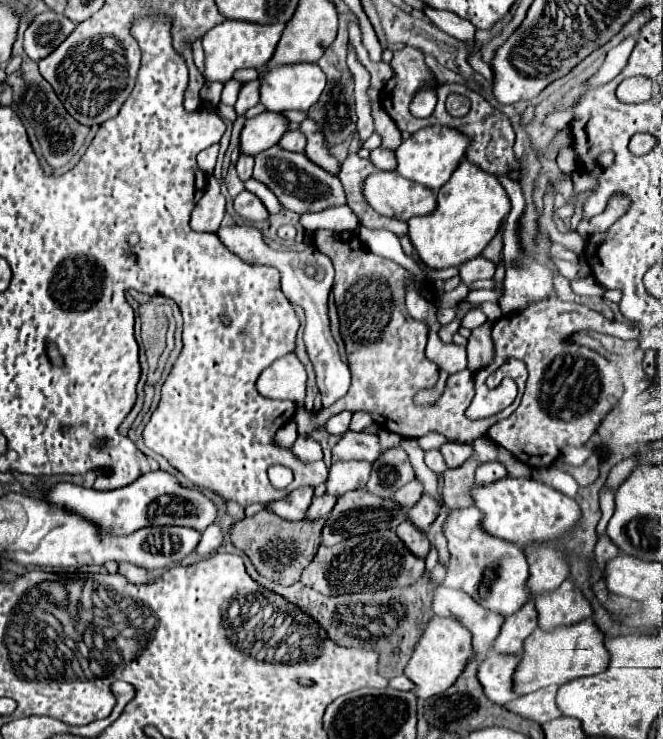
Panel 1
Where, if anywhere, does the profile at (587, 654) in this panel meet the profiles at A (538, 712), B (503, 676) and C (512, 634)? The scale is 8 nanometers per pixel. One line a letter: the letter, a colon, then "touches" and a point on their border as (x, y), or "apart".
A: touches (538, 689)
B: touches (513, 678)
C: touches (526, 638)

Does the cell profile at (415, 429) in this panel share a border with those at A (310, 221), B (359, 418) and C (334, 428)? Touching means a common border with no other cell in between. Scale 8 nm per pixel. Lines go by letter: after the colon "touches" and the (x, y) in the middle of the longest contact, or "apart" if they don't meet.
A: touches (332, 230)
B: touches (366, 412)
C: touches (332, 416)

